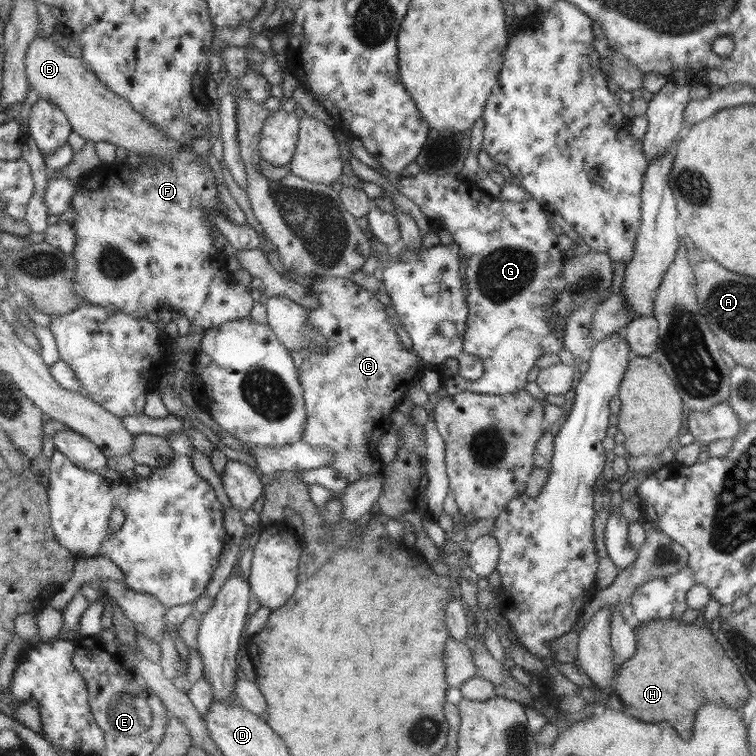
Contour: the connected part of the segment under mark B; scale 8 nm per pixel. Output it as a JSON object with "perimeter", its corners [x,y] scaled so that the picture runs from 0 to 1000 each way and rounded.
{"perimeter":[[[49,49],[40,57],[33,73],[33,98],[41,120],[48,122],[53,132],[71,138],[93,160],[97,172],[114,185],[127,190],[136,187],[181,204],[197,201],[209,213],[229,206],[243,194],[212,168],[196,161],[190,152],[175,146],[175,140],[143,119],[108,79],[89,74],[67,50]]]}

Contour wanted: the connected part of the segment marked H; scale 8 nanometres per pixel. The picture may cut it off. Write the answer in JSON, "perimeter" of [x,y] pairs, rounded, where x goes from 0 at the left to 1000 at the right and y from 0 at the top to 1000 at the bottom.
{"perimeter":[[[868,817],[839,823],[840,865],[821,884],[815,885],[815,896],[807,905],[828,935],[828,943],[847,955],[886,955],[894,968],[910,979],[915,974],[918,947],[931,931],[951,931],[979,939],[988,930],[993,915],[987,907],[971,874],[958,864],[955,854],[934,827],[907,825],[889,817]]]}

